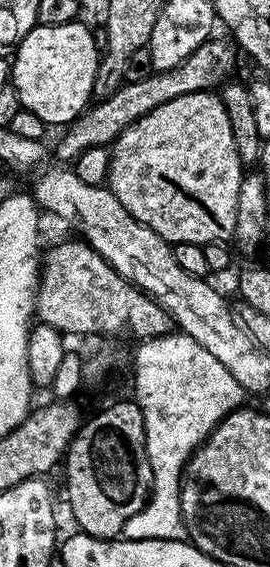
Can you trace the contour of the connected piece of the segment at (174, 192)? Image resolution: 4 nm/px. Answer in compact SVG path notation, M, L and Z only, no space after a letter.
M213 90L188 93L184 97L176 97L164 105L152 109L147 115L140 117L135 123L123 129L120 137L114 140L110 151L110 174L108 176L110 190L120 201L120 205L124 205L124 209L128 209L132 217L136 217L136 221L140 221L151 227L156 233L160 233L160 237L164 237L166 242L171 245L176 243L201 243L205 245L229 240L229 235L231 238L238 230L238 202L240 201L240 185L243 178L244 164L236 153L236 141L226 106L222 104L221 94L215 93Z

